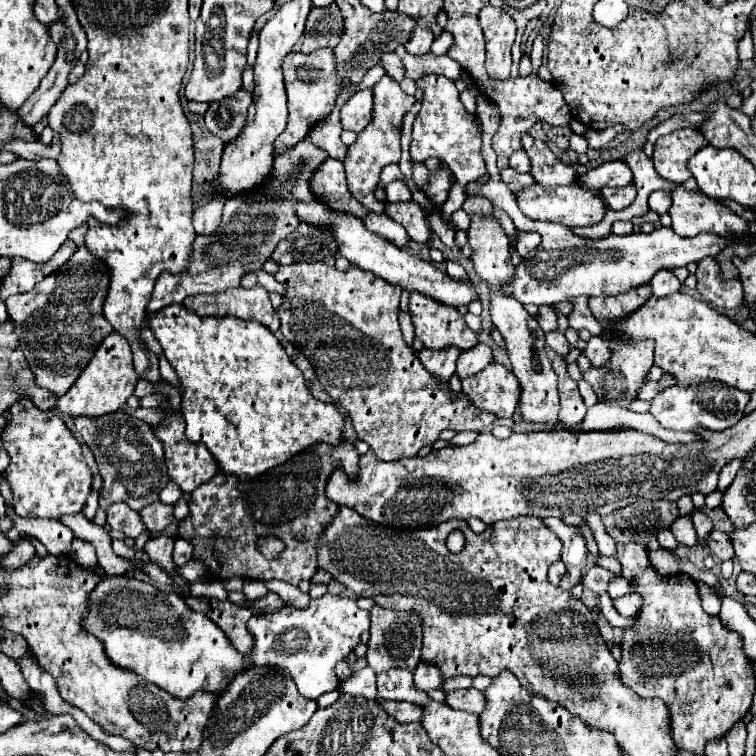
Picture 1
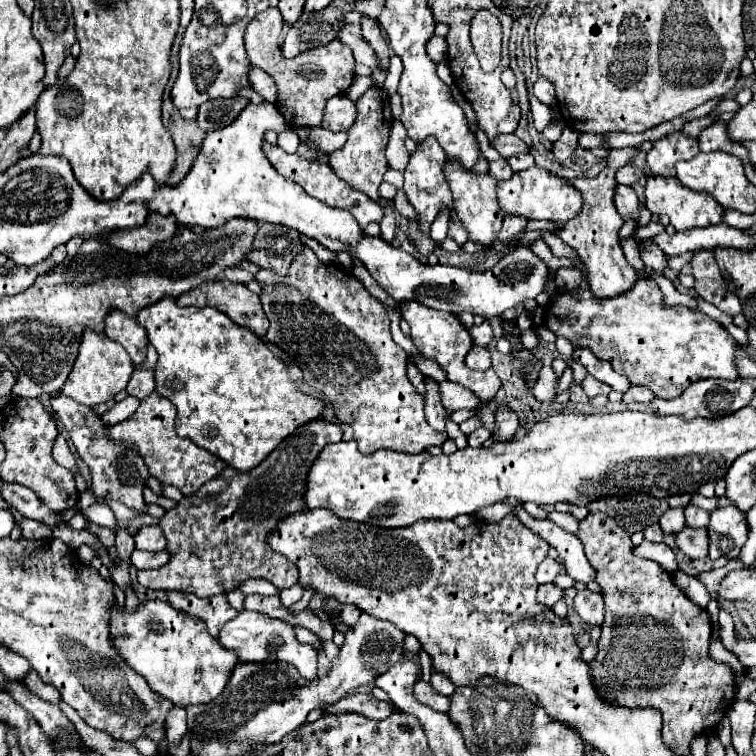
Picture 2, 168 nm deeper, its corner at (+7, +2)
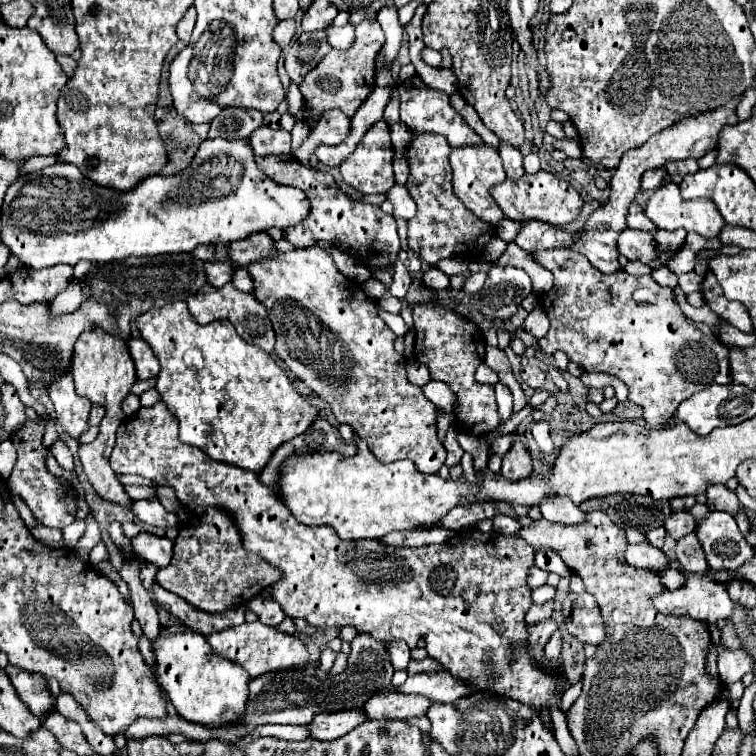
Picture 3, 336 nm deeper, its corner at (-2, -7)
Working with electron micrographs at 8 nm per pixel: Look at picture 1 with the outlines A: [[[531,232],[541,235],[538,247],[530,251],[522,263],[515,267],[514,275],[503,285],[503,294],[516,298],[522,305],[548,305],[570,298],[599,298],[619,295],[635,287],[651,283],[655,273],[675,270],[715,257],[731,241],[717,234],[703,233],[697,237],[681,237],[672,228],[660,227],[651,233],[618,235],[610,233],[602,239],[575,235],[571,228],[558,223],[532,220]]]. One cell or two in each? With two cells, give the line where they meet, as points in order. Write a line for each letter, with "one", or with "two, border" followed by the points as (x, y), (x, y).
A: one

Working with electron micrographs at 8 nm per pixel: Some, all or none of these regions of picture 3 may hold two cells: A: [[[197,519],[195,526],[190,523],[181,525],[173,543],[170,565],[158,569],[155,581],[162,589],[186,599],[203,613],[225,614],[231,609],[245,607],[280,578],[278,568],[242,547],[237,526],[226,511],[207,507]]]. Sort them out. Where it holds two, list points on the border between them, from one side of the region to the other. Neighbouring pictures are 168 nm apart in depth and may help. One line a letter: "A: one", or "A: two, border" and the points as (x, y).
A: one

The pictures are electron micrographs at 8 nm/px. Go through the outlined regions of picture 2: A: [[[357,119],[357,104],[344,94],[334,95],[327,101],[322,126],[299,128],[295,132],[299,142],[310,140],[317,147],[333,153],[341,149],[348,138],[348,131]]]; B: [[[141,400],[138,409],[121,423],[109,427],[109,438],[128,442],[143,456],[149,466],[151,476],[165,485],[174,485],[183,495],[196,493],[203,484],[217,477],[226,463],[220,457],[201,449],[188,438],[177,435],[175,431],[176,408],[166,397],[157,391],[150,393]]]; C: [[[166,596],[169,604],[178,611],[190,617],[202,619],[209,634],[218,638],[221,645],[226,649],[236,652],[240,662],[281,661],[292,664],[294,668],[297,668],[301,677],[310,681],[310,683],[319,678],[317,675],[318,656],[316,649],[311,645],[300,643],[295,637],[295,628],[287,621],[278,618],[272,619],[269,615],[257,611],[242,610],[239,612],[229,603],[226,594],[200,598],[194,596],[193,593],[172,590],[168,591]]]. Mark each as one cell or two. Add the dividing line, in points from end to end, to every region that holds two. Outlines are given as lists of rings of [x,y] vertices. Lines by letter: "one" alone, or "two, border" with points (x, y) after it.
A: two, border (321, 126), (333, 131), (347, 132)
B: one
C: two, border (239, 612), (220, 629), (218, 637)

